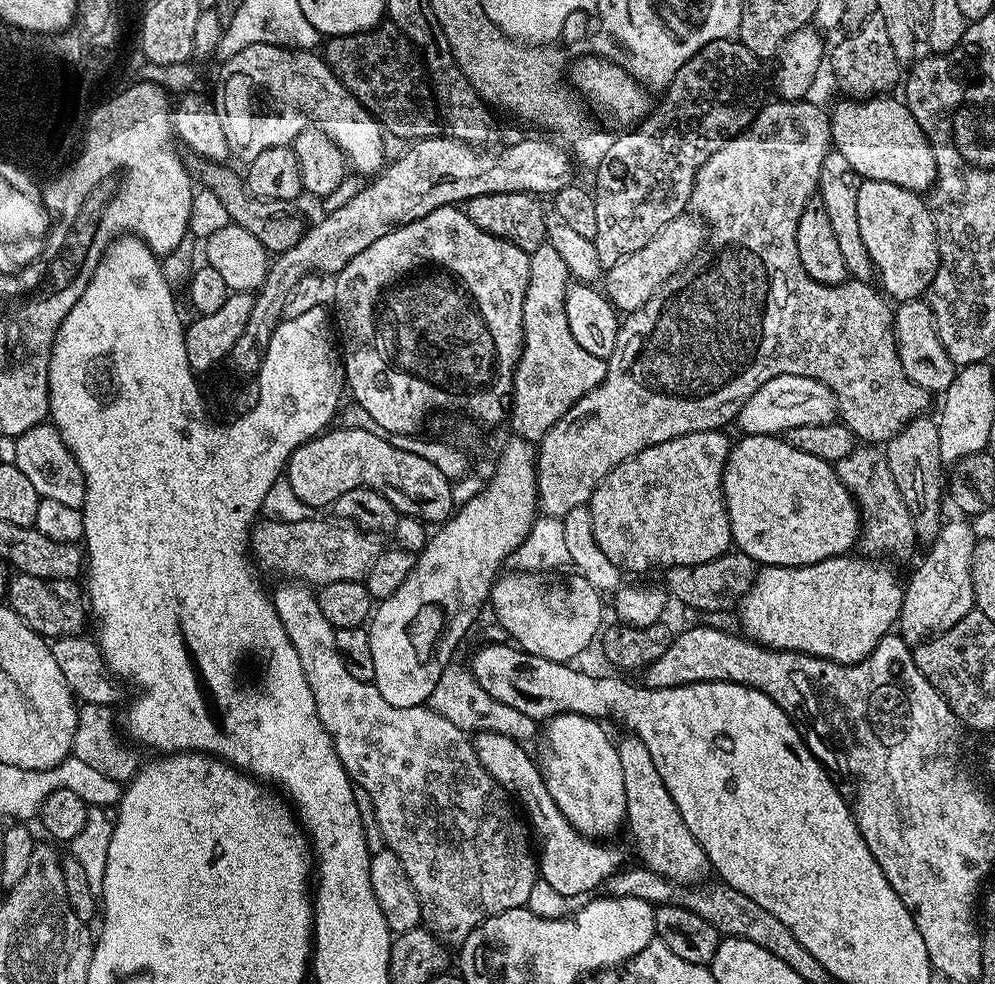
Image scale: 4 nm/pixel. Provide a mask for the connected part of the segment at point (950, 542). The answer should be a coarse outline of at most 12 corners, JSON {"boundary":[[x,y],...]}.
{"boundary":[[969,521],[941,523],[907,577],[898,635],[910,646],[974,610]]}

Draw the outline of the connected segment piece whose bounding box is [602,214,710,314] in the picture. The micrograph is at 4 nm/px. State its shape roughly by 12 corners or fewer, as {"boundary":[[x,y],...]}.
{"boundary":[[695,214],[666,222],[607,269],[613,308],[637,312],[701,255]]}

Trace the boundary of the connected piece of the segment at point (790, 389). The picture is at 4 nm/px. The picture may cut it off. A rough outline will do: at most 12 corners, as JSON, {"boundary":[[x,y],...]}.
{"boundary":[[809,376],[758,386],[736,415],[741,433],[831,424],[836,399]]}

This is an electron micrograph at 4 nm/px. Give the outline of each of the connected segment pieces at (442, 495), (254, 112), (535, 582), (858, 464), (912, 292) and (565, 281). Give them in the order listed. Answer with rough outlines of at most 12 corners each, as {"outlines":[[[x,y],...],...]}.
{"outlines":[[[323,431],[290,454],[290,490],[314,510],[382,494],[439,526],[453,481],[379,431]],[[312,50],[229,55],[214,103],[233,157],[350,119],[347,163],[385,167],[385,133]],[[514,570],[498,620],[524,652],[569,663],[601,633],[584,576]],[[879,447],[834,467],[860,510],[869,557],[917,543],[912,515]],[[861,179],[858,234],[883,295],[921,299],[940,265],[925,197]],[[550,243],[528,257],[512,428],[539,440],[606,378],[570,334],[570,277]]]}

